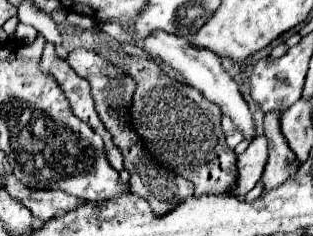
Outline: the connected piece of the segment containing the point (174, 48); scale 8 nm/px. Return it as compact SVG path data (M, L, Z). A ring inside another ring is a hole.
M154 31L154 35L148 35L146 39L134 39L134 45L140 49L146 49L152 57L162 59L166 65L170 65L174 71L178 71L188 85L196 87L208 101L216 103L224 115L232 117L232 121L246 135L246 139L254 139L254 123L252 123L250 109L248 109L246 101L242 99L238 85L222 67L218 55L214 55L210 49L194 47L188 39L182 39L176 35L166 35L166 31Z

